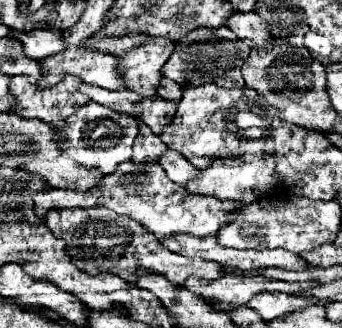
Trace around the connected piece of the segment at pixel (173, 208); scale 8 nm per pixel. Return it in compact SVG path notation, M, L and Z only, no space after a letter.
M122 162L118 170L106 176L102 182L102 190L98 194L78 194L72 190L46 190L34 196L34 210L38 216L44 216L52 208L110 208L116 214L130 216L132 220L140 222L148 232L152 232L158 240L176 234L190 234L190 236L216 236L218 230L238 216L238 202L234 200L218 200L214 196L190 194L186 188L174 184L164 174L160 164L154 166L138 166L132 162Z

